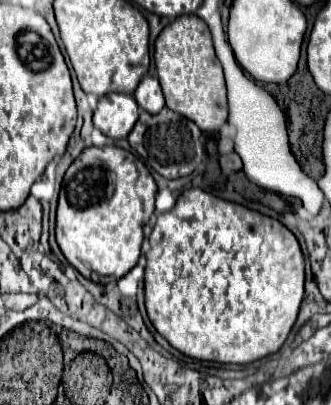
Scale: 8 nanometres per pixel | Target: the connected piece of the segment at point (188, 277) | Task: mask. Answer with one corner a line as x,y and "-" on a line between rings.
189,188
185,190
179,198
175,208
171,208
165,214
157,216
157,222
153,226
153,232
149,236
149,252
147,252
147,266
145,266
145,308
149,314
151,324
155,330
181,354
197,360
211,360
211,362
221,362
221,364
249,364
253,360
259,360
263,356
269,356
281,348
285,338
289,336
289,330
297,318
299,304
303,300
303,254
299,248
297,238
275,218
263,216
255,210
249,210
241,204
227,202
223,198
217,198
209,192
203,192
201,188

